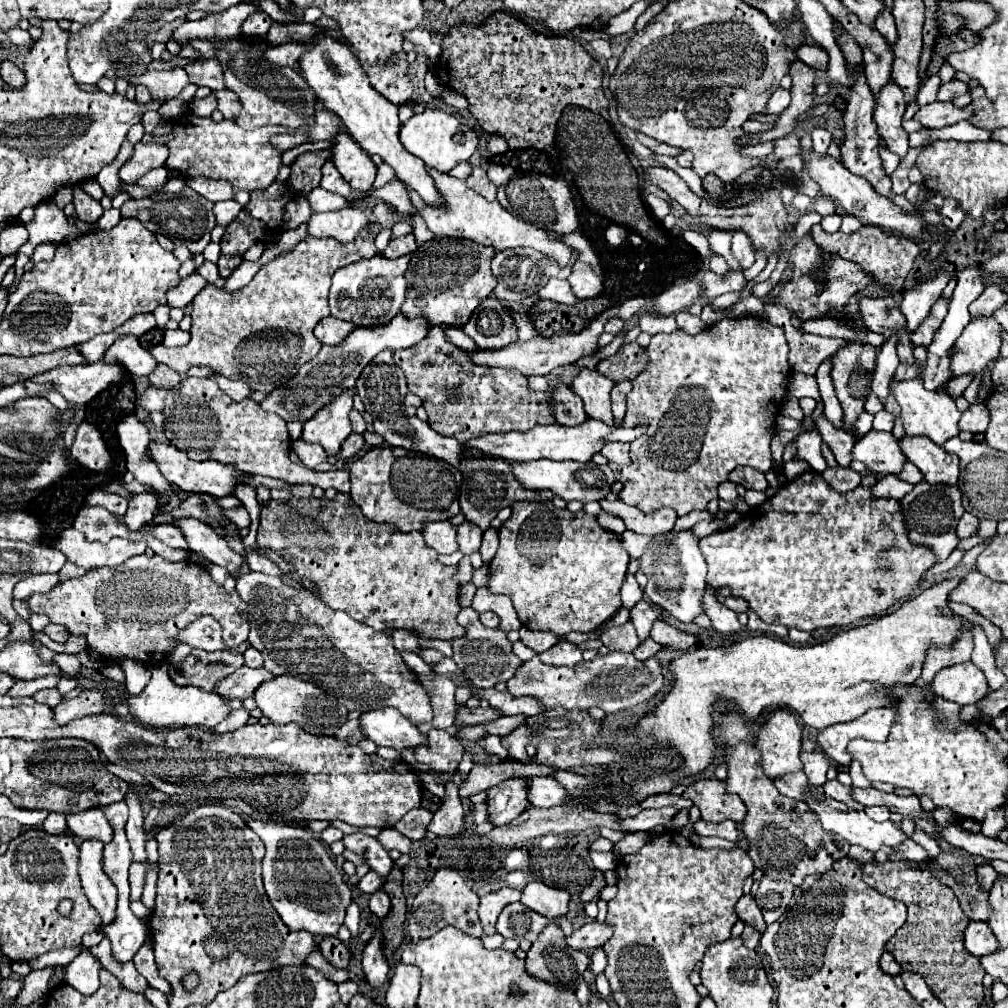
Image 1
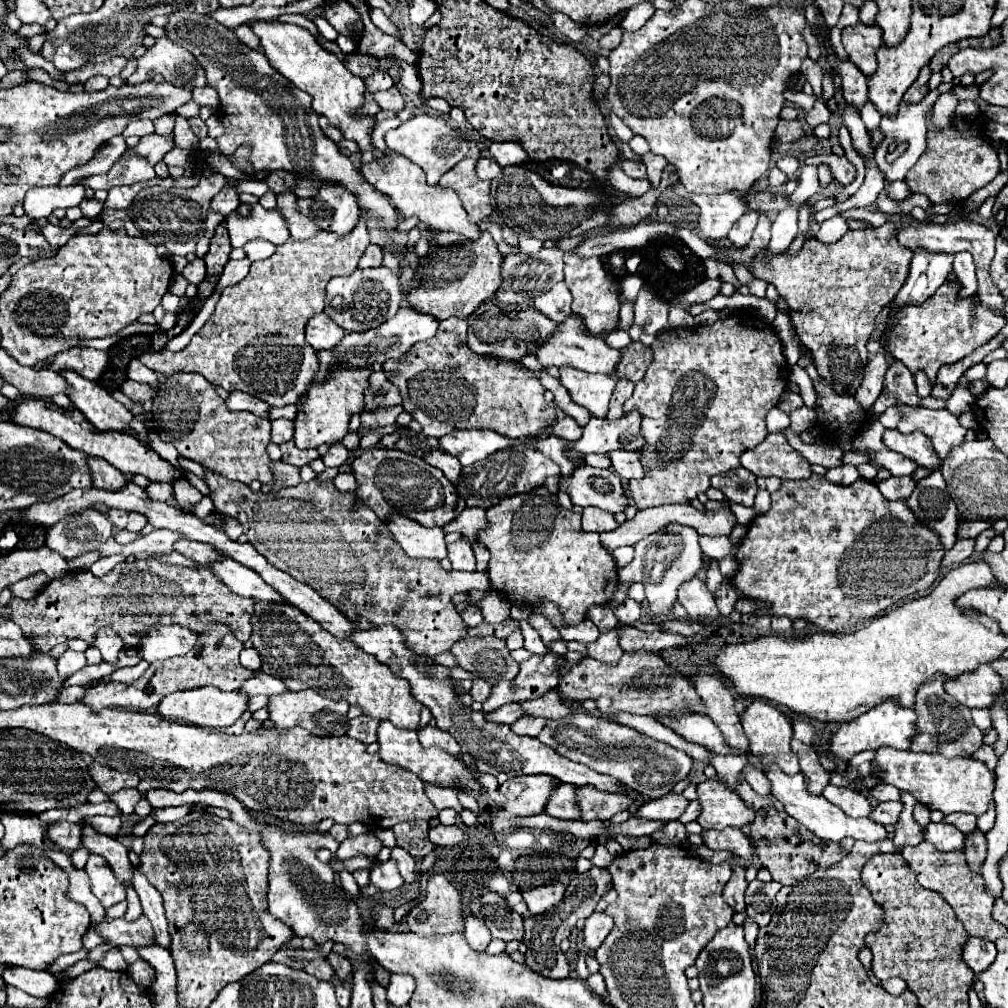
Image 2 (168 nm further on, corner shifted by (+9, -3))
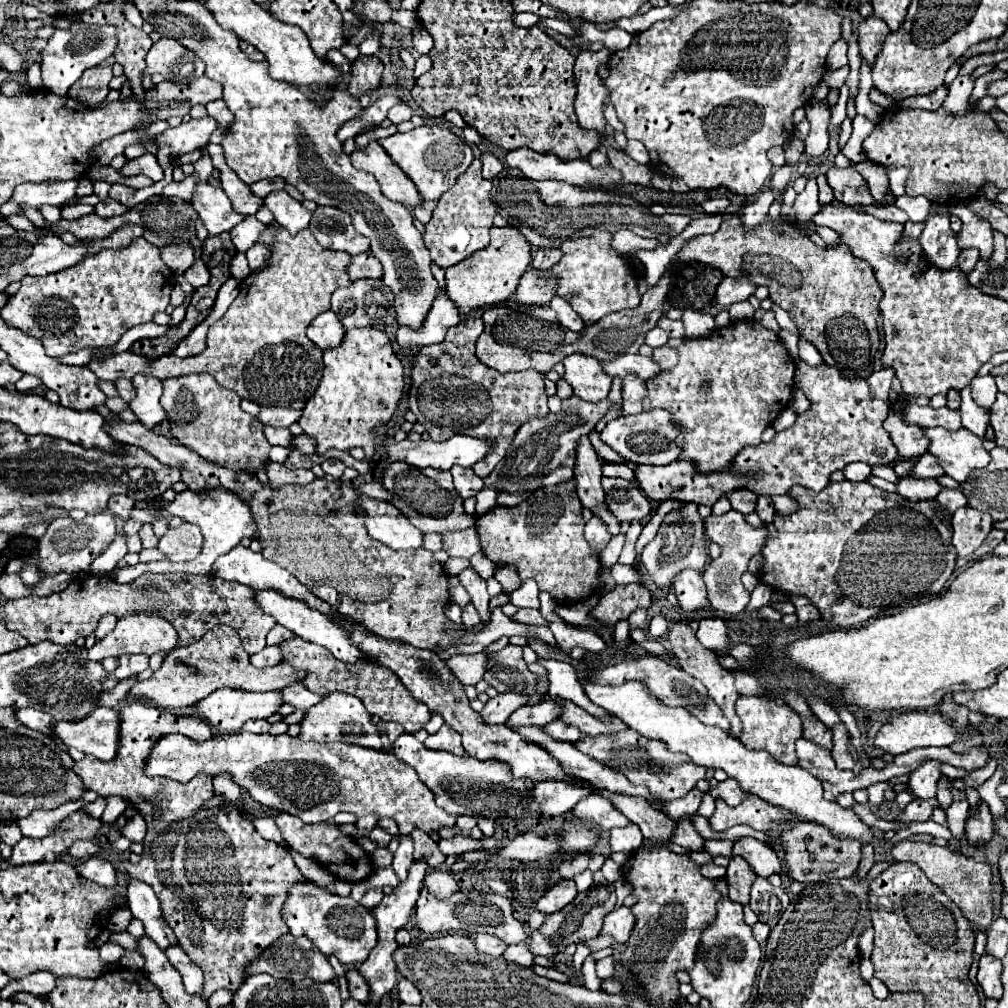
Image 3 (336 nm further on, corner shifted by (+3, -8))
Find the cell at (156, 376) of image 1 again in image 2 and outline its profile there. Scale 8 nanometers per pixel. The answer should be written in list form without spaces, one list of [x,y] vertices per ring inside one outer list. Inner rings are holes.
[[[124,381],[120,389],[122,389],[122,393],[128,395],[132,401],[148,403],[148,401],[154,397],[154,391],[150,391],[150,387],[146,387],[144,383],[138,383],[138,381]]]

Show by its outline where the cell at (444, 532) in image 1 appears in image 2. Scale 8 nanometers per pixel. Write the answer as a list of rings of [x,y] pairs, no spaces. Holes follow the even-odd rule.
[[[390,515],[384,521],[384,525],[388,533],[394,537],[394,541],[412,559],[428,557],[428,559],[440,561],[446,557],[446,543],[444,543],[444,533],[440,527],[428,529],[402,515]]]

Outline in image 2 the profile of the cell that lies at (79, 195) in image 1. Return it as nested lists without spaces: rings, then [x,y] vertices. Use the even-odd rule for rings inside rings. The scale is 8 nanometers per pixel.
[[[82,199],[82,203],[80,203],[80,209],[82,209],[84,217],[92,219],[92,217],[100,215],[100,211],[104,209],[104,203],[102,203],[102,201],[98,201],[98,199]]]

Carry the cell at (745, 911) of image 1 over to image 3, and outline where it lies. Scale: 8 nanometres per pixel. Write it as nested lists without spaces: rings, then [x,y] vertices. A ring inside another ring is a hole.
[[[740,856],[730,858],[728,874],[726,874],[730,900],[746,906],[750,900],[750,888],[752,888],[756,878],[758,878],[756,872],[750,868],[750,864],[746,864],[744,858],[740,858]]]

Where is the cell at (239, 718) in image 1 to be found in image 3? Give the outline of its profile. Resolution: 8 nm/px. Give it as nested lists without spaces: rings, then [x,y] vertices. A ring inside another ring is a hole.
[[[258,719],[258,720],[249,720],[247,721],[243,727],[242,730],[245,732],[251,732],[255,734],[265,733],[268,732],[270,728],[270,723],[268,723],[264,719]]]

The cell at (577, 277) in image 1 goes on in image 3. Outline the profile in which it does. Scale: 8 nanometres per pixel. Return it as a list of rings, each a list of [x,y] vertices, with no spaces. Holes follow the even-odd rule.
[[[594,232],[588,238],[566,240],[560,246],[564,252],[562,260],[552,266],[552,272],[560,276],[556,294],[566,296],[566,300],[584,320],[584,324],[594,324],[610,312],[636,308],[640,304],[638,280],[628,270],[626,260],[610,248],[610,238],[610,232]]]

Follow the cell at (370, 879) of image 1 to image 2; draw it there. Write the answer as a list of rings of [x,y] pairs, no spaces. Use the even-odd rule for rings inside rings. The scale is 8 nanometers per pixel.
[[[388,859],[388,861],[384,861],[384,863],[378,863],[378,865],[372,869],[370,881],[372,881],[372,885],[380,887],[382,891],[398,889],[398,887],[404,883],[404,879],[402,879],[402,875],[400,875],[394,859]]]

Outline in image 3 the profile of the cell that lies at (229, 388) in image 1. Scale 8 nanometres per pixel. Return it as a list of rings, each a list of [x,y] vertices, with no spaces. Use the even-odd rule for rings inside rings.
[[[262,406],[258,412],[258,420],[272,428],[288,428],[292,422],[296,422],[302,416],[302,412],[296,412],[292,408],[276,408],[276,406]]]

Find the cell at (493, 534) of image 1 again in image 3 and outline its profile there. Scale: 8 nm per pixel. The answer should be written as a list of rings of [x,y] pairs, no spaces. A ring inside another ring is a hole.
[[[482,552],[470,558],[470,566],[472,566],[472,568],[474,568],[474,570],[484,578],[484,580],[492,578],[492,576],[494,576],[494,572],[496,572],[496,564],[494,564],[494,562],[490,562]]]

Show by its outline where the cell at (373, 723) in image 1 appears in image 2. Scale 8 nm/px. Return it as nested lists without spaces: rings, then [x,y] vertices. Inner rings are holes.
[[[382,721],[378,727],[378,745],[380,745],[380,757],[384,759],[384,763],[392,763],[398,767],[404,767],[406,771],[416,773],[424,783],[430,785],[438,785],[438,787],[454,787],[454,789],[468,789],[476,795],[482,793],[482,785],[478,781],[478,773],[472,771],[460,757],[456,755],[448,755],[444,749],[440,747],[430,747],[424,749],[418,741],[418,733],[416,731],[408,731],[408,729],[398,729],[394,727],[390,721]]]

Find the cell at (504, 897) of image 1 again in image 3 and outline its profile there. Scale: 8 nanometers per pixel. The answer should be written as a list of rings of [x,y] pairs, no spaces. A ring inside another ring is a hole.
[[[472,934],[472,940],[474,940],[474,946],[478,952],[484,952],[484,954],[494,956],[494,958],[502,956],[502,952],[506,950],[506,944],[490,934]]]

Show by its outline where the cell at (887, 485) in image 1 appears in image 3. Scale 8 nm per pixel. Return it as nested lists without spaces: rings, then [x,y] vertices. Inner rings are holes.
[[[906,476],[906,478],[900,478],[896,482],[896,492],[910,502],[920,502],[920,500],[934,498],[940,492],[940,484],[936,480],[930,480],[930,478],[914,480],[914,478]]]

